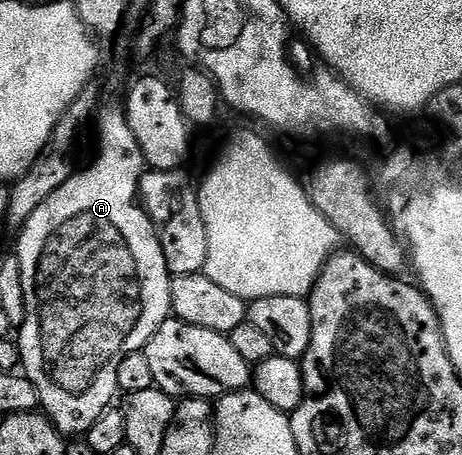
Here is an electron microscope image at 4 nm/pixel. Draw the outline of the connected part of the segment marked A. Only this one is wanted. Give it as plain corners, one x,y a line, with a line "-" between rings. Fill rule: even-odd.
100,106
97,111
97,120
99,119
99,152
95,155
95,160
88,165
87,168
76,170
69,181
65,181
65,185
61,185
61,189
57,189
57,193
53,193
53,197
49,197
49,201
45,201
45,205
40,205
32,215
27,218
27,224
18,232
19,235
19,250
17,256
20,261
21,269
21,285
24,286
24,321
22,326
17,331
17,342
19,345
19,358
21,360
22,374
27,376
29,381
33,381
33,385
39,394
39,406
50,419
53,426
59,430
60,435
64,437
83,437
86,436
89,429
93,429
93,421
97,421
97,417
101,417
101,413
105,413
107,408
116,402
115,395
120,394
119,386
117,385
117,369
121,365
124,355
131,355
135,351
143,351
146,348
147,342
153,337
153,333
157,333
157,329
166,319
172,318
171,314
171,281
172,273
165,265
165,253
159,244
159,237
155,229
155,224
147,218
146,214
141,210
139,199
139,181
145,174
145,160
141,153
141,145
137,145
137,137
133,137
133,129
129,129
129,121
127,120
127,112
122,106
119,107
103,107

